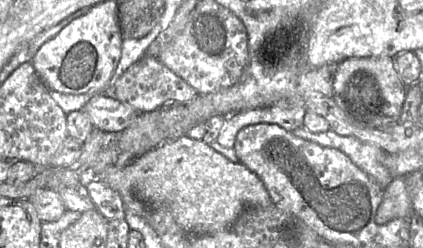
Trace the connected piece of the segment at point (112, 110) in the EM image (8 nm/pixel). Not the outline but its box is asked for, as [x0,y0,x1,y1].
[83,94,139,133]

